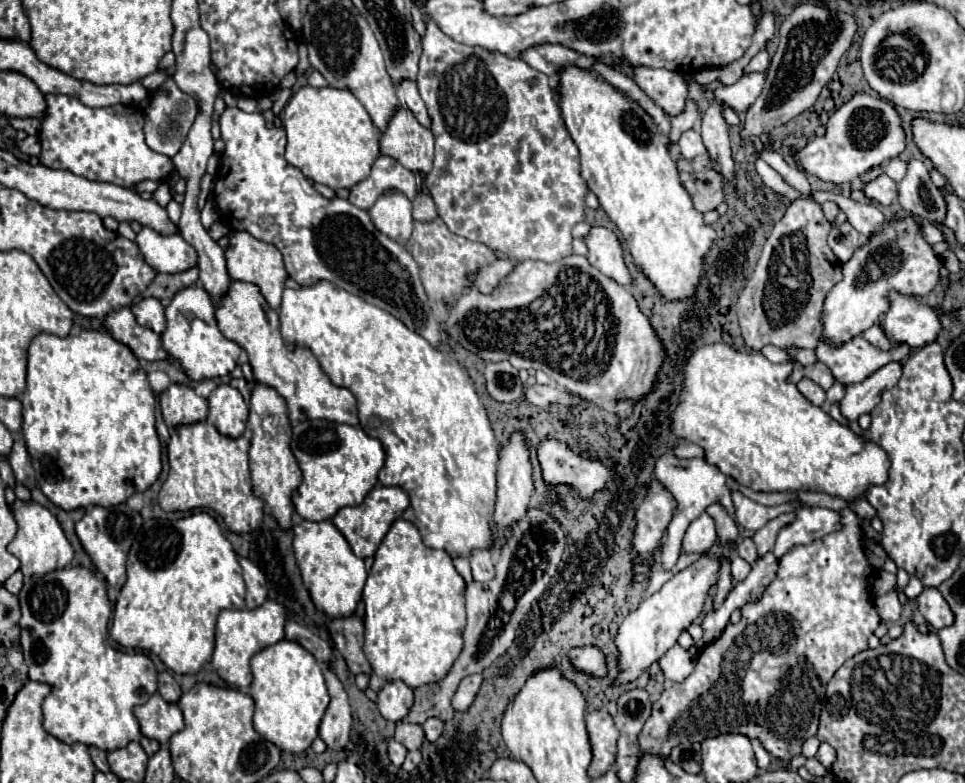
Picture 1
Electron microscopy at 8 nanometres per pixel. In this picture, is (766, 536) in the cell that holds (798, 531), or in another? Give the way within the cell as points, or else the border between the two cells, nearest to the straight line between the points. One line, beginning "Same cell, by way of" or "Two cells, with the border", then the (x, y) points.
Two cells, with the border (772, 552), (776, 542), (776, 537), (778, 536), (780, 529), (794, 522), (795, 513)

